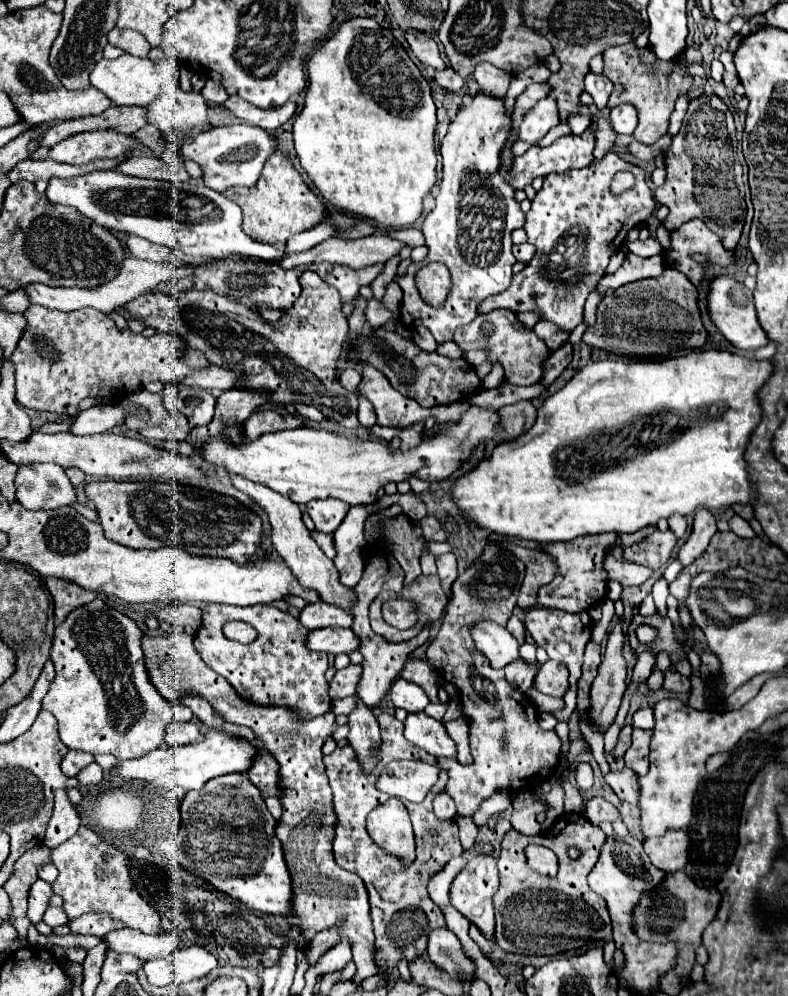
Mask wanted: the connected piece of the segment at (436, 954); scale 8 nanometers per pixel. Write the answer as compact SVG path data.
M435 929L429 933L427 955L435 965L451 973L455 979L459 973L467 973L471 979L475 977L473 963L463 955L459 939L449 929Z

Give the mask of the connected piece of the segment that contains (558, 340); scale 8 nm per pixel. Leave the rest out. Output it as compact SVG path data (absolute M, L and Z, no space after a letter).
M541 319L535 327L533 327L533 331L547 343L547 345L551 345L553 349L559 349L563 343L567 343L567 339L569 339L569 333L567 331L563 331L561 327L557 327L555 323L551 323L551 321L545 321L545 319Z

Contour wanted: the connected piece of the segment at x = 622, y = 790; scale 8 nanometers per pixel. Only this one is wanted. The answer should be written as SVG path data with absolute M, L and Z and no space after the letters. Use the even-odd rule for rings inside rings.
M625 767L621 771L609 771L607 775L603 775L603 779L615 791L615 795L619 799L629 801L631 805L635 805L635 799L639 795L639 791L635 791L635 783L637 783L635 771L631 771L629 767Z

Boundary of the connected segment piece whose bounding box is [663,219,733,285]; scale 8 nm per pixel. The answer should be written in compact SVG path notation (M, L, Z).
M691 219L685 225L681 225L677 231L671 233L671 245L673 249L665 251L665 261L669 267L681 271L689 277L691 283L699 283L705 277L703 265L695 263L691 259L693 253L701 253L709 257L711 265L723 265L727 267L733 263L733 251L727 251L719 237L707 229L707 225L701 219Z

